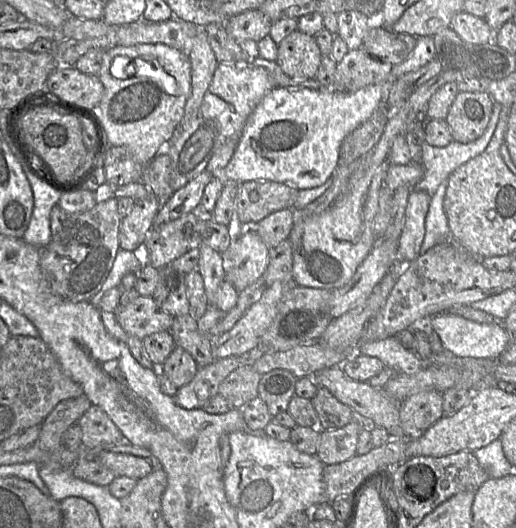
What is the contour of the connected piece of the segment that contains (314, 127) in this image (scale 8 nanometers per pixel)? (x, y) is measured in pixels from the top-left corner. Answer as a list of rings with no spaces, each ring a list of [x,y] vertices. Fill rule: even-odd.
[[[417,37],[411,55],[401,64],[393,65],[390,77],[380,84],[363,87],[353,93],[341,93],[332,88],[274,87],[255,107],[247,119],[233,156],[221,173],[225,180],[240,183],[248,181],[274,181],[285,183],[298,190],[316,188],[324,184],[335,172],[339,150],[344,138],[371,117],[386,97],[392,83],[405,73],[416,71],[435,57],[433,37]]]

